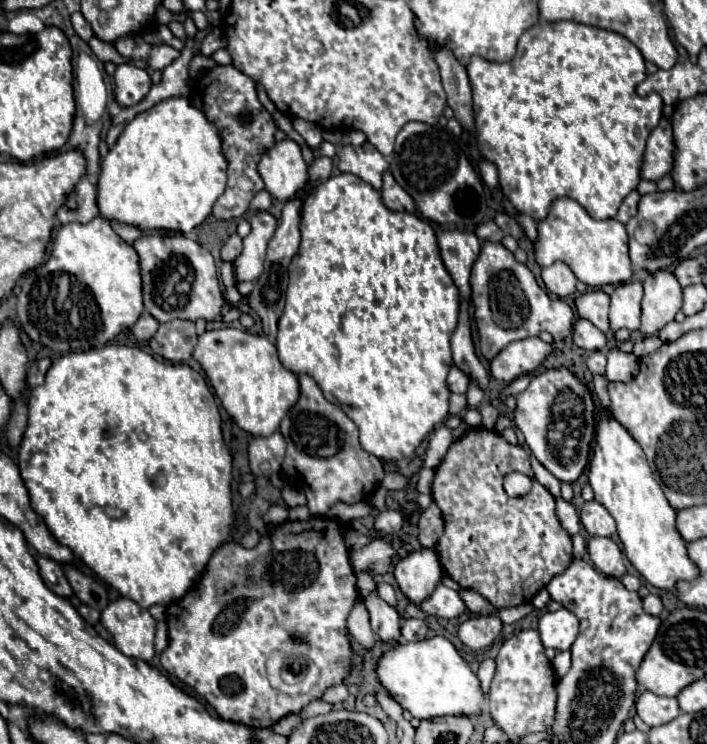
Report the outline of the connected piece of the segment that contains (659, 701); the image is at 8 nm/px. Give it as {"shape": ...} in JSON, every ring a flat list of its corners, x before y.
{"shape":[[644,691,636,699,636,711,638,711,640,719,644,723,648,723,650,727,670,723,672,719,676,719,680,715,680,707,678,707,676,699,660,697,660,695,654,695,650,691]]}

